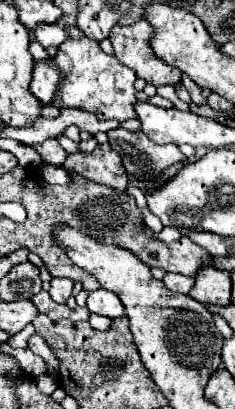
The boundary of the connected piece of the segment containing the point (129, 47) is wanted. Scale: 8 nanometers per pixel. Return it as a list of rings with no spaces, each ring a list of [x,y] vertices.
[[[137,21],[133,25],[115,25],[109,39],[119,63],[131,67],[139,79],[145,79],[155,87],[177,85],[181,81],[181,71],[155,57],[149,45],[151,35],[151,25],[147,21]]]

